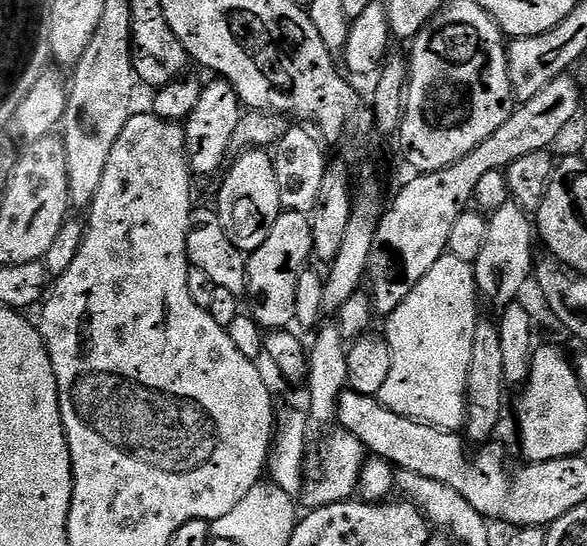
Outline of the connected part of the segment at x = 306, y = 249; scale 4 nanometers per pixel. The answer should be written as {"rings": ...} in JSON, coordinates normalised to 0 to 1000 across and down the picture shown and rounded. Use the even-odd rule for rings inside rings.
{"rings":[[[479,386],[475,399],[468,399],[468,414],[462,414],[462,429],[455,429],[448,451],[421,469],[421,551],[431,562],[431,584],[446,603],[486,604],[504,588],[503,531],[509,526],[509,509],[528,489],[526,476],[533,474],[532,401],[518,388]]]}

